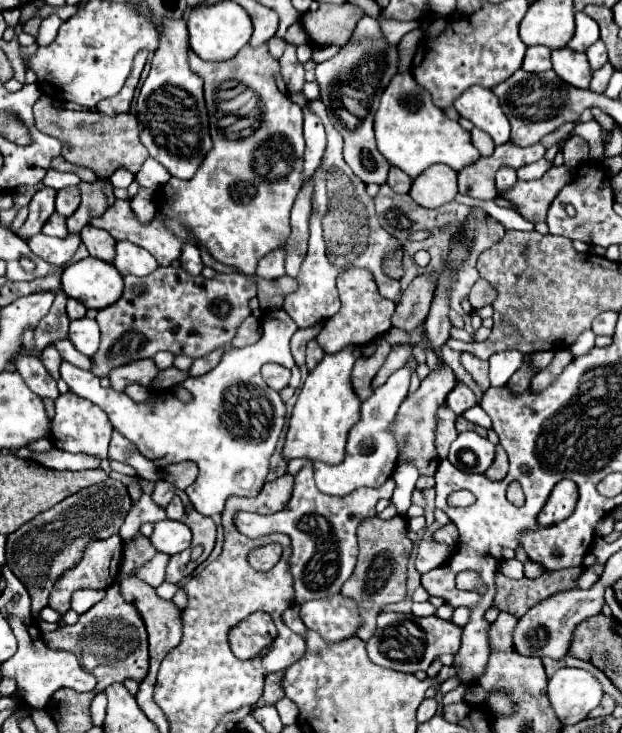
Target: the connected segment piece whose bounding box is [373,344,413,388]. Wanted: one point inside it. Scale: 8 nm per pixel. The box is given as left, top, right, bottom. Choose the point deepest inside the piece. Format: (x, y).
(398, 356)

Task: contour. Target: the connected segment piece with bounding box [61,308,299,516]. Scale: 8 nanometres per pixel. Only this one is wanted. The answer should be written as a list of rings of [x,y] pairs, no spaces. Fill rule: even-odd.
[[[280,308],[265,313],[261,327],[263,336],[257,344],[245,348],[231,348],[225,352],[221,362],[211,372],[181,382],[181,386],[189,390],[189,394],[193,396],[191,402],[173,402],[173,390],[153,392],[147,402],[133,402],[123,392],[115,392],[113,388],[101,388],[99,378],[93,372],[85,372],[69,362],[61,364],[61,378],[67,382],[73,394],[77,394],[79,398],[87,398],[89,402],[103,408],[113,428],[127,440],[131,440],[145,458],[151,458],[151,462],[195,462],[199,474],[197,480],[185,490],[185,494],[189,496],[197,512],[201,512],[203,516],[211,516],[225,508],[229,496],[239,494],[251,498],[259,494],[259,488],[263,488],[265,478],[269,474],[269,458],[275,450],[275,444],[285,424],[285,402],[275,390],[271,390],[263,382],[259,368],[267,362],[277,362],[285,368],[295,366],[289,350],[289,340],[299,330],[299,326],[295,326],[295,322]]]

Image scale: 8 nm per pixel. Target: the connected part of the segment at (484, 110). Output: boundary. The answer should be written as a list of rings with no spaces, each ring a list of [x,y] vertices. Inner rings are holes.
[[[471,86],[455,100],[453,106],[463,118],[471,120],[477,128],[485,130],[495,144],[509,142],[509,120],[501,110],[499,98],[495,98],[491,90],[483,86]]]

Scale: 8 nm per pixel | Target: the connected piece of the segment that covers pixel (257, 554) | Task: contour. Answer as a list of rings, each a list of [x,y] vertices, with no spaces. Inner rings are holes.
[[[265,544],[265,546],[259,546],[259,548],[253,548],[247,556],[249,564],[255,568],[255,570],[271,570],[281,558],[281,544]]]

